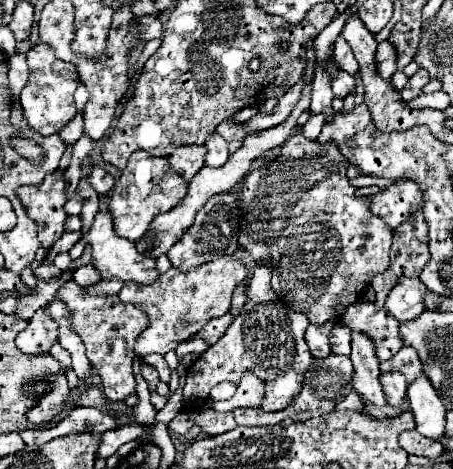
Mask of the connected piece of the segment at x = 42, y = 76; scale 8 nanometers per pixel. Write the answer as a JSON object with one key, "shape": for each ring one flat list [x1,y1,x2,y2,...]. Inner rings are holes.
{"shape":[[40,43,34,45,28,51,28,67,30,67,30,77,26,87,20,93,20,103,24,109,24,117,32,129,36,129,40,135,48,137,52,133,58,133,62,127,66,127,68,121,74,119,76,115,76,105,74,105,74,91,78,87,76,83,76,67,72,63,58,61,54,57,52,47]]}

